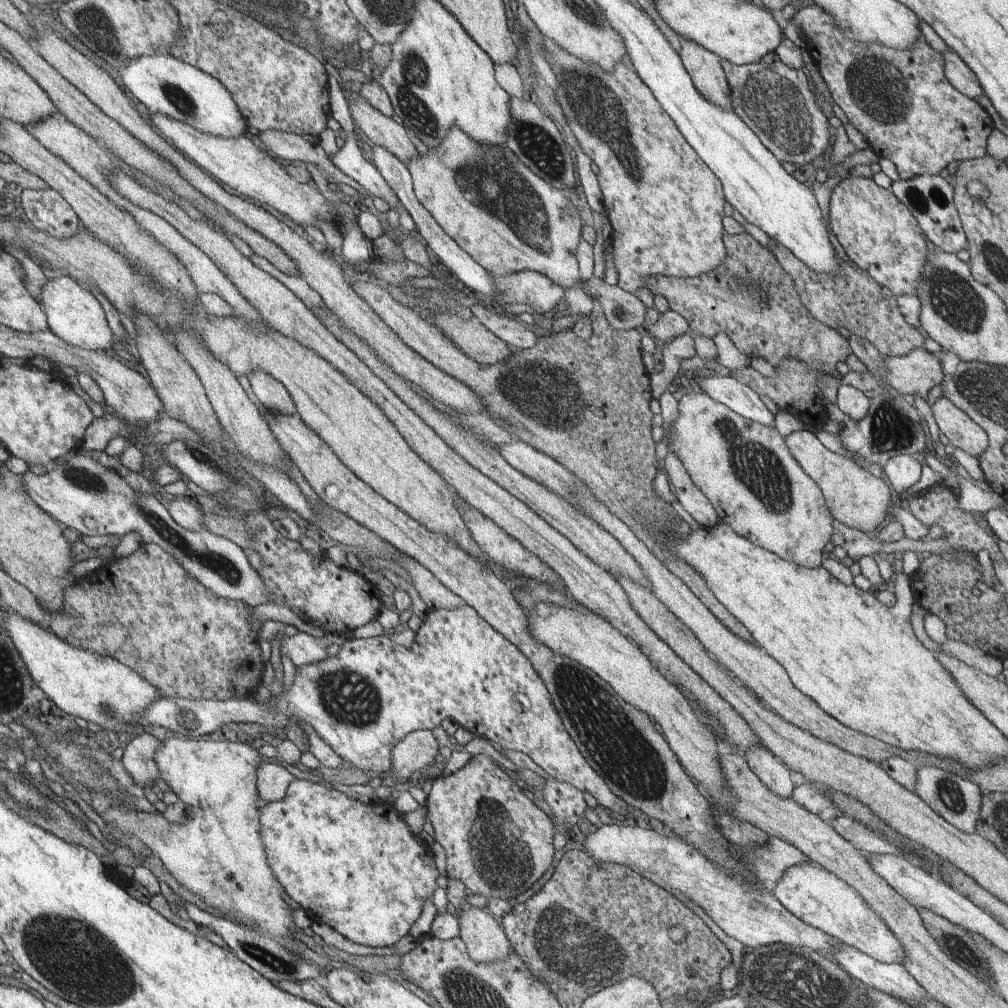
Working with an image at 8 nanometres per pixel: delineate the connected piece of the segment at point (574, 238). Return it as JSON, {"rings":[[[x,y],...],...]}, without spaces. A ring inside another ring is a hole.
{"rings":[[[450,128],[442,144],[438,148],[428,148],[428,152],[412,158],[406,164],[412,176],[413,192],[430,216],[475,262],[492,275],[508,276],[531,270],[547,276],[563,289],[576,284],[578,264],[574,252],[580,240],[582,222],[576,207],[573,205],[570,208],[570,199],[566,202],[566,194],[547,181],[540,180],[505,144],[488,146],[476,142],[460,128]],[[572,211],[577,211],[577,215],[572,216]]]}

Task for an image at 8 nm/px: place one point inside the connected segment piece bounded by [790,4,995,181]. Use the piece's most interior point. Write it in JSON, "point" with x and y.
{"point":[900,100]}

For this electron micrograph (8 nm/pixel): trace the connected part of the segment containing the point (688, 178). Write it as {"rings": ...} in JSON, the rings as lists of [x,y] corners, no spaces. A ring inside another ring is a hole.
{"rings":[[[544,37],[544,42],[550,42],[546,44],[548,51],[545,51],[544,58],[547,63],[550,62],[558,80],[556,102],[566,116],[566,129],[571,137],[579,140],[583,151],[599,168],[597,179],[603,194],[603,205],[613,226],[610,240],[619,276],[617,285],[632,294],[637,288],[646,287],[645,278],[650,275],[692,278],[717,269],[728,254],[726,244],[722,244],[726,200],[725,194],[722,194],[723,184],[716,173],[688,144],[631,64],[620,62],[612,72],[606,72],[596,64],[586,64],[584,60],[572,56],[548,38]]]}

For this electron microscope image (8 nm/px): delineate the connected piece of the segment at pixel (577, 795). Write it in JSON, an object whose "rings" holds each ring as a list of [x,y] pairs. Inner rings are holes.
{"rings":[[[557,779],[546,780],[542,790],[546,803],[564,827],[572,827],[583,819],[587,804],[583,793],[569,783]]]}

